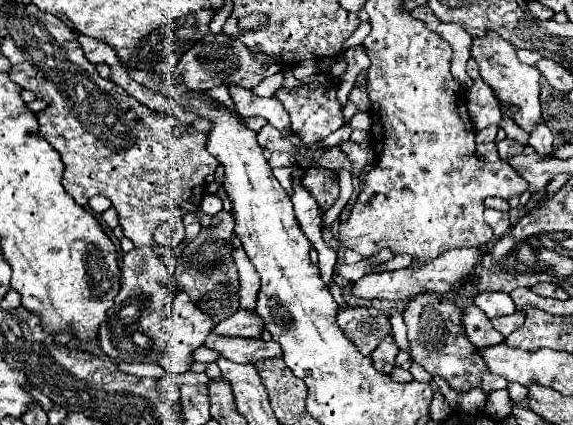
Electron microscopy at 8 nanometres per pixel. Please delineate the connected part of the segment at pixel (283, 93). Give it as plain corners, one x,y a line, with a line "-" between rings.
327,78
323,84
319,84
317,88
307,88
307,86
299,86
295,90
287,90
287,88
279,88
275,92
275,98
283,104
283,108
287,110
287,114
291,116
291,132
305,144
305,148
309,150
329,150
329,146
323,146
321,140
325,136
329,136
331,132
339,130
345,120
343,120
343,106
337,100
337,88
339,88
339,80
331,80

